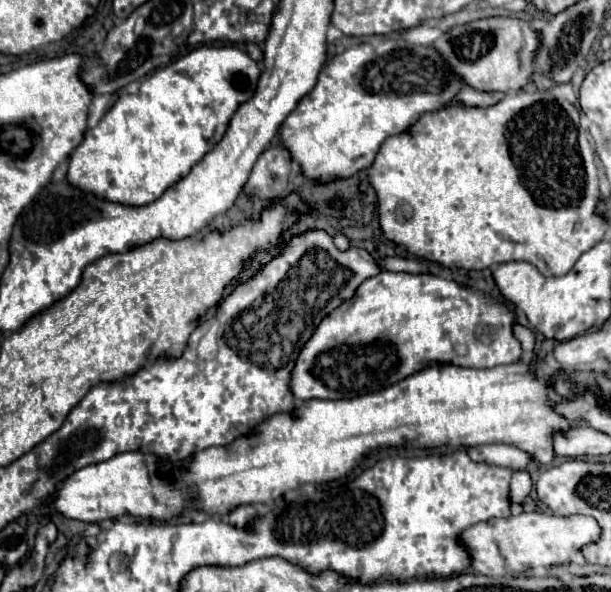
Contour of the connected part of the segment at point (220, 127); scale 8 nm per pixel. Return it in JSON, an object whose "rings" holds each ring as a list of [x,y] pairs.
{"rings":[[[200,45],[174,63],[160,67],[148,77],[136,95],[120,95],[112,109],[94,129],[88,129],[82,143],[72,151],[66,179],[70,185],[112,203],[142,207],[156,201],[168,187],[184,179],[188,171],[222,139],[240,103],[248,101],[258,85],[260,67],[248,53],[236,46]]]}

